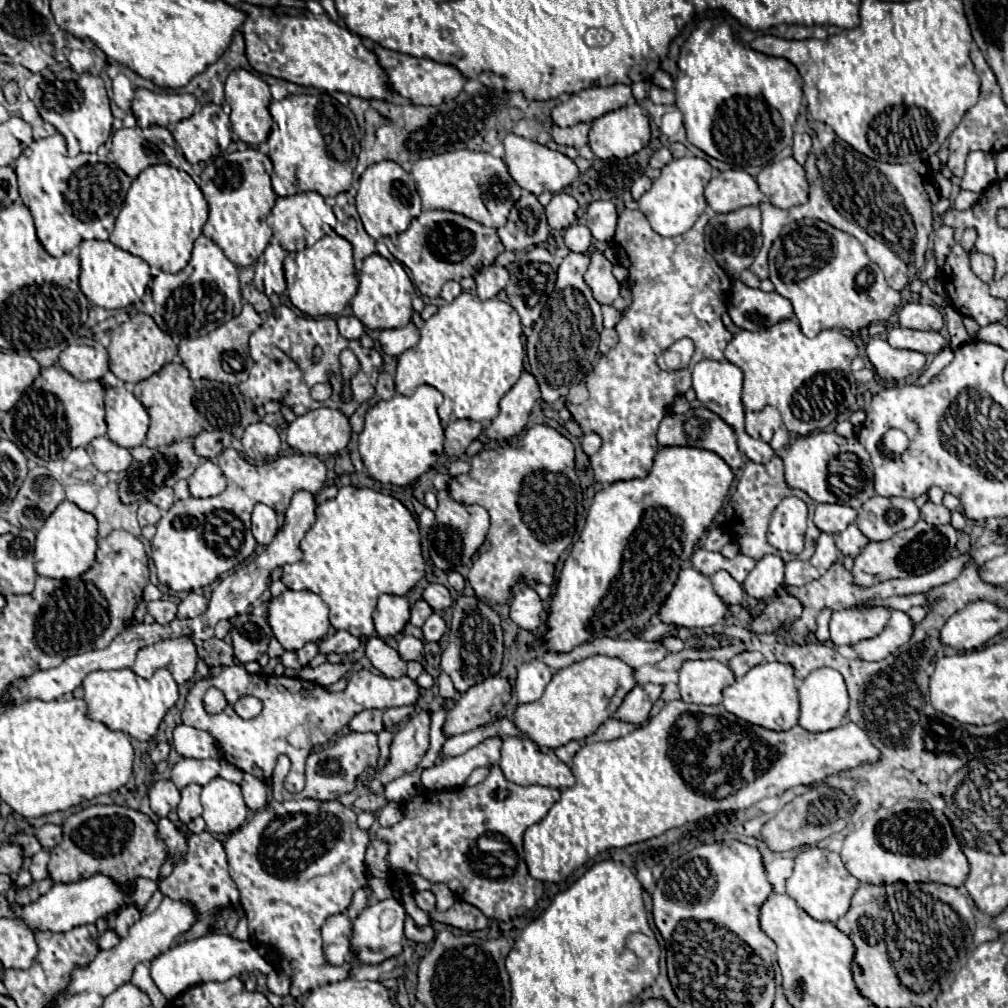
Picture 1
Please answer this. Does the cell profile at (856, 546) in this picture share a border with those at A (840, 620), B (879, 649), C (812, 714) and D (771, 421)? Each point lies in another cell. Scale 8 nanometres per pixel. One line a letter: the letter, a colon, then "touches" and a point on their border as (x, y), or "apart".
A: apart
B: apart
C: apart
D: apart

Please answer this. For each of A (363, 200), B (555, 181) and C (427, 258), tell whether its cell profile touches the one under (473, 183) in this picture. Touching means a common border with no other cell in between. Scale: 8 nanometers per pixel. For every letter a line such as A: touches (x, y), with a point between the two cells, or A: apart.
A: touches (417, 189)
B: touches (510, 175)
C: touches (463, 215)

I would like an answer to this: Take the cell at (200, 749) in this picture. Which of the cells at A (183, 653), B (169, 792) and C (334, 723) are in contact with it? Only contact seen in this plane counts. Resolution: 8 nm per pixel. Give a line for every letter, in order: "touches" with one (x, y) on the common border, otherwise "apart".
A: apart
B: apart
C: touches (207, 733)

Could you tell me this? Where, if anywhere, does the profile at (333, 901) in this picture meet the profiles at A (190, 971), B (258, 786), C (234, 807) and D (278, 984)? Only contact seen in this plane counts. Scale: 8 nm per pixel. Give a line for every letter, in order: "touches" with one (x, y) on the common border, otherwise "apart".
A: touches (265, 951)
B: touches (262, 807)
C: touches (239, 826)
D: touches (288, 978)

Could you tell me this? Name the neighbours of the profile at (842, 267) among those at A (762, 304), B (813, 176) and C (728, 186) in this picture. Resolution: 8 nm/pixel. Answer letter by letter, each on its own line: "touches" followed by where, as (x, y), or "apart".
A: touches (787, 299)
B: touches (865, 251)
C: apart

